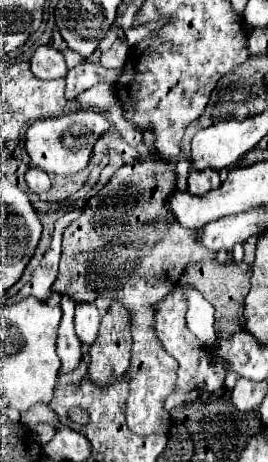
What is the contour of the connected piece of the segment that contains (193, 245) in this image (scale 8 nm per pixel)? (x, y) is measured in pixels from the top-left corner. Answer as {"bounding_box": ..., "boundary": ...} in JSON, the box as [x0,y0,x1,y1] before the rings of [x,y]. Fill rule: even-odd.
{"bounding_box":[52,155,217,435],"boundary":[[[148,155],[146,159],[136,159],[134,163],[120,167],[106,183],[106,187],[102,187],[94,197],[88,199],[80,217],[66,227],[62,239],[60,271],[52,285],[54,293],[68,295],[76,303],[92,303],[100,311],[108,311],[112,303],[122,303],[130,311],[132,357],[130,369],[126,373],[130,389],[126,401],[126,421],[136,435],[168,433],[170,429],[170,415],[166,413],[164,401],[174,391],[178,361],[166,353],[162,341],[154,331],[156,309],[160,301],[170,293],[170,289],[178,285],[184,269],[189,264],[213,259],[217,253],[210,251],[198,241],[201,229],[182,229],[174,225],[174,217],[170,217],[170,211],[166,209],[166,193],[170,193],[170,189],[176,189],[176,171],[174,165],[166,159],[154,161]]]}

